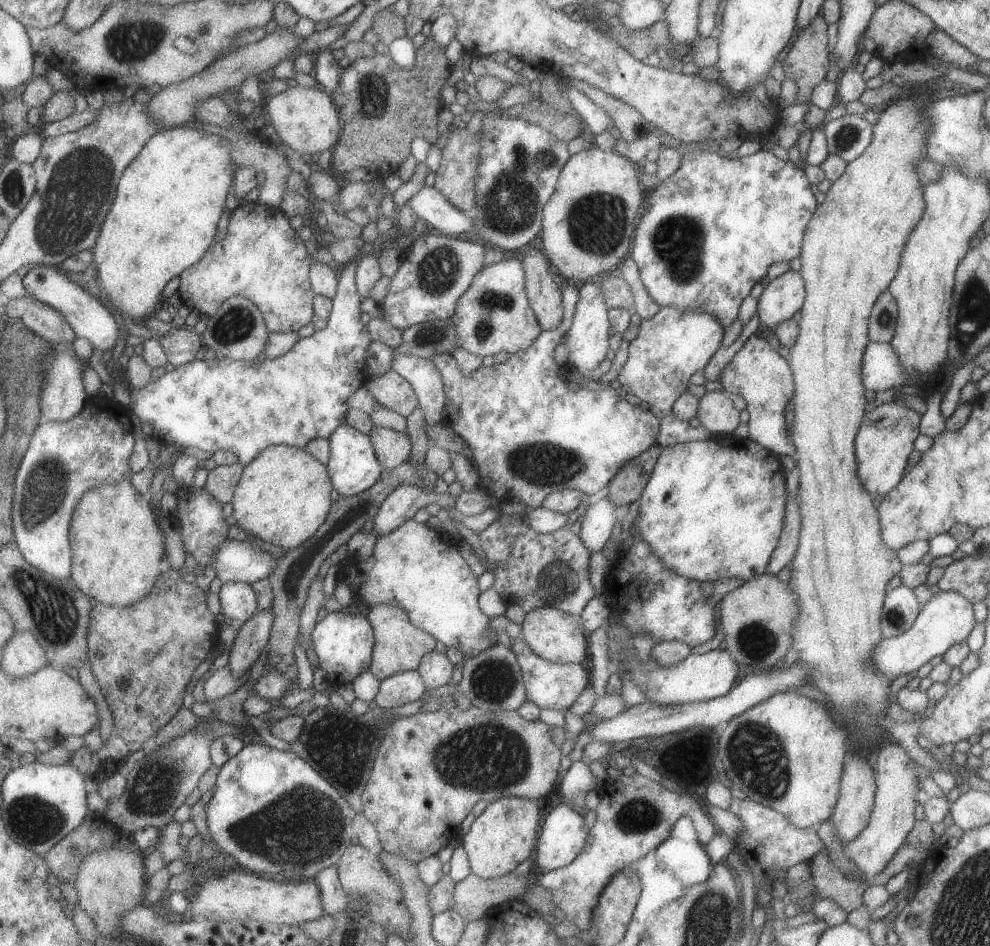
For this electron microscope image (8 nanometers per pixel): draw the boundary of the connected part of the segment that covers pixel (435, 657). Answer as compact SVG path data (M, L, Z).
M434 650L424 654L417 671L429 690L449 684L452 672L454 672L454 665L446 657L446 653Z

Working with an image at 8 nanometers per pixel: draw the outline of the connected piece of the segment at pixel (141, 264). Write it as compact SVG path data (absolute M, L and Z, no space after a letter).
M180 125L179 127L168 127L158 131L146 143L141 153L126 167L122 178L118 183L118 194L116 202L109 210L106 222L100 229L100 236L97 238L96 246L93 248L94 264L97 269L98 284L107 296L110 298L109 306L113 309L119 309L122 316L130 315L133 319L144 320L152 316L160 306L162 300L162 290L172 280L177 280L181 272L184 272L189 266L197 263L204 253L211 247L216 237L216 228L218 220L224 212L226 196L230 192L230 186L233 184L237 166L231 157L231 144L222 136L210 134L201 131L198 125Z

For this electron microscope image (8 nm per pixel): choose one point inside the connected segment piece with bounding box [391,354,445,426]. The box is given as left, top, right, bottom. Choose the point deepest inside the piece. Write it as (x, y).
(425, 378)

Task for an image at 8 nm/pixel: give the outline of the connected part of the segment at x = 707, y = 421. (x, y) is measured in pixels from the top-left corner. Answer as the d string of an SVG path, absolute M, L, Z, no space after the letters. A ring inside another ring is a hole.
M708 391L699 399L697 416L712 436L733 435L740 424L740 411L725 391Z

